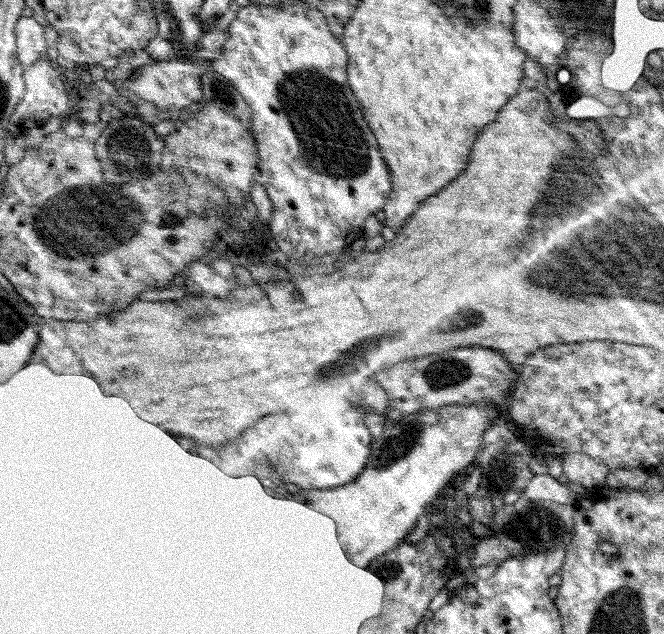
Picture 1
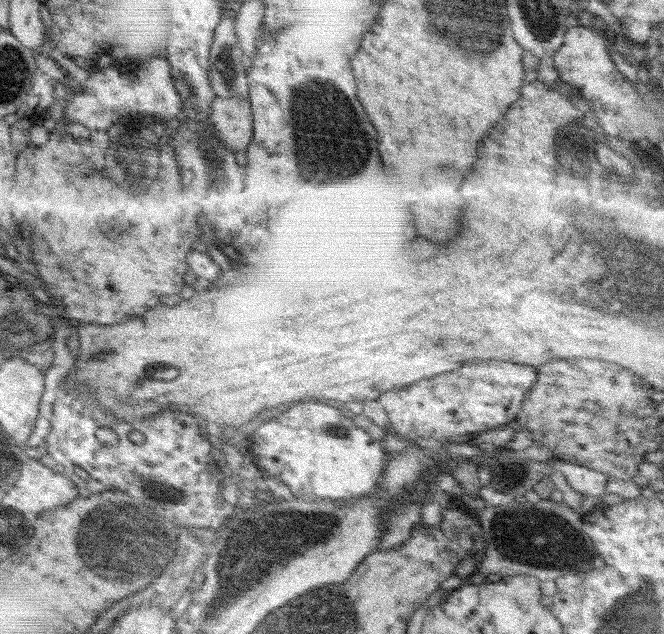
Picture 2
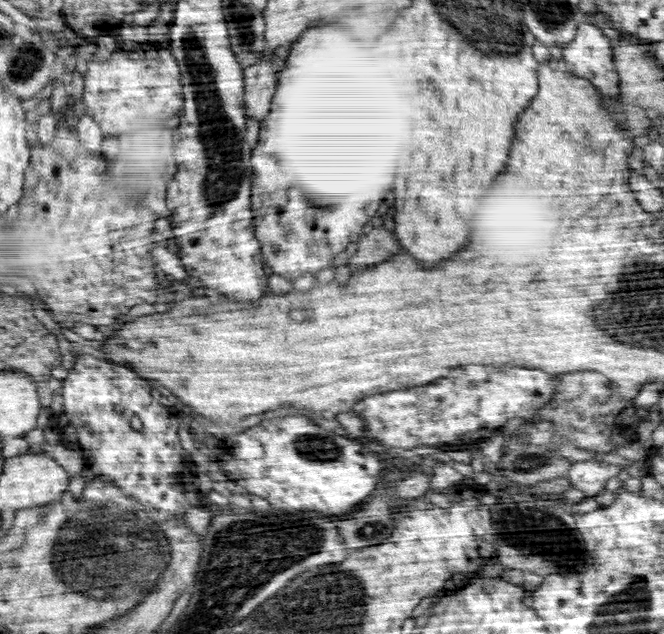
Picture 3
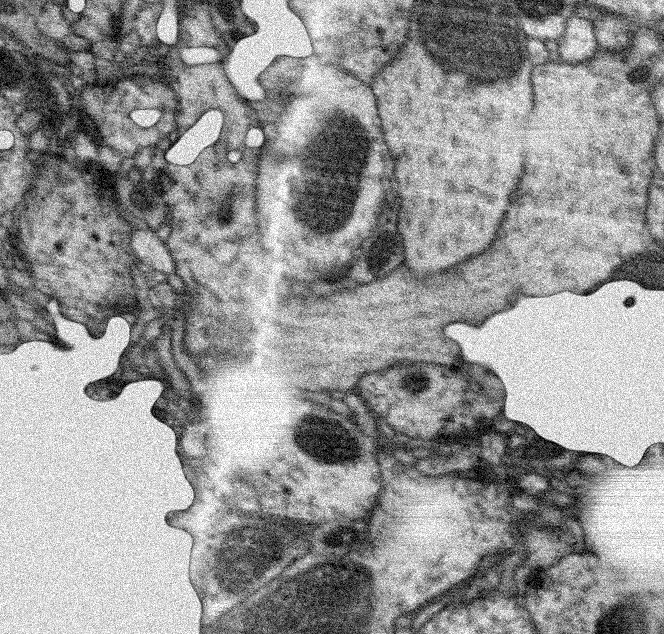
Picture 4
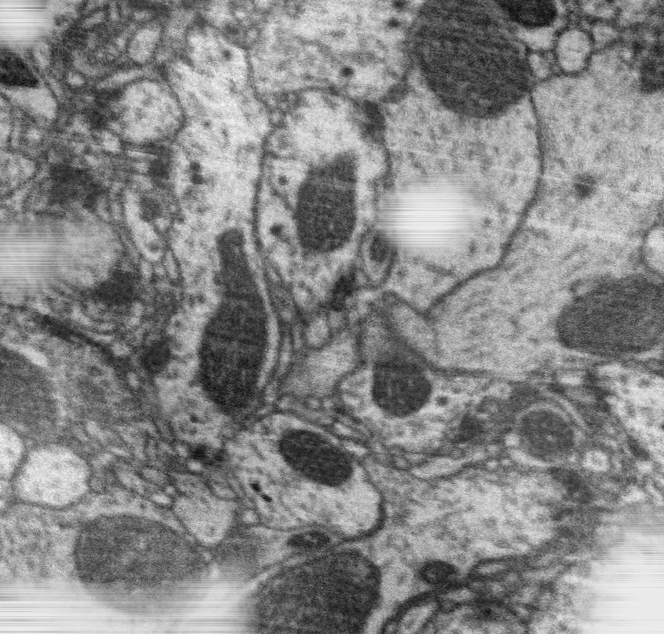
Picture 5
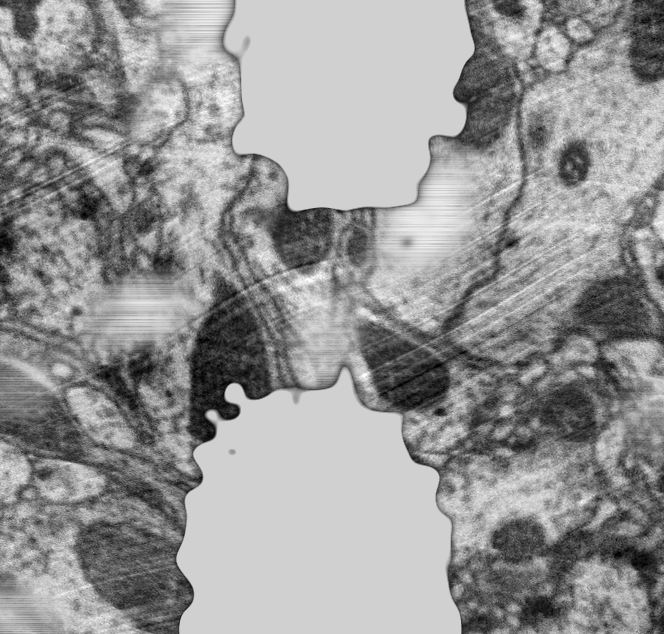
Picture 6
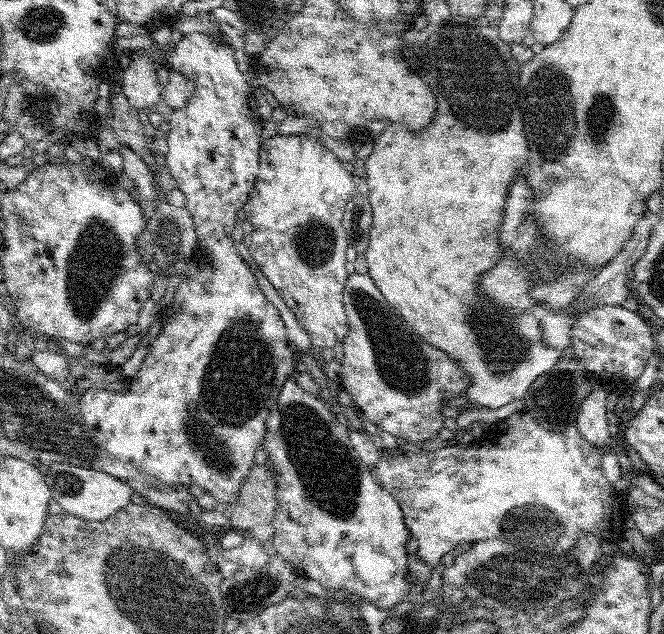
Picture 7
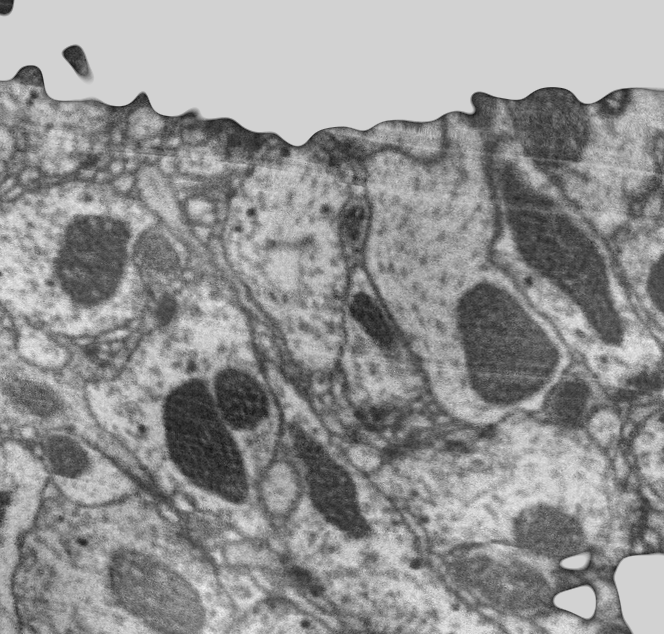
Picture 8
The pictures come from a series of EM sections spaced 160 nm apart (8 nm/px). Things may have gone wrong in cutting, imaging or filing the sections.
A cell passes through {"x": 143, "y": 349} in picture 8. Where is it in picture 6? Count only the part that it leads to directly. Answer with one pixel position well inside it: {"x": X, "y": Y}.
{"x": 211, "y": 394}

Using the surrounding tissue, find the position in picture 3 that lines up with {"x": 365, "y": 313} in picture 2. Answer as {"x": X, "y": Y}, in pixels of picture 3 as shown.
{"x": 340, "y": 319}

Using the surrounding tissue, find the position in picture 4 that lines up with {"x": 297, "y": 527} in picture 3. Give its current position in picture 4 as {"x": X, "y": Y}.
{"x": 297, "y": 522}

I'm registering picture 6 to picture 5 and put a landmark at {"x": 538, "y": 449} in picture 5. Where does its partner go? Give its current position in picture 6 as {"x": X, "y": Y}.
{"x": 554, "y": 442}

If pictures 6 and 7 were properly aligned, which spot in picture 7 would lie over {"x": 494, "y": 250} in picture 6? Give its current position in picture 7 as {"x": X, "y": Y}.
{"x": 496, "y": 229}

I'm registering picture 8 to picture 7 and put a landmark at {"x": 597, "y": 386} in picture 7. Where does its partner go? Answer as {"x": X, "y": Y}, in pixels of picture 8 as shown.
{"x": 608, "y": 404}

